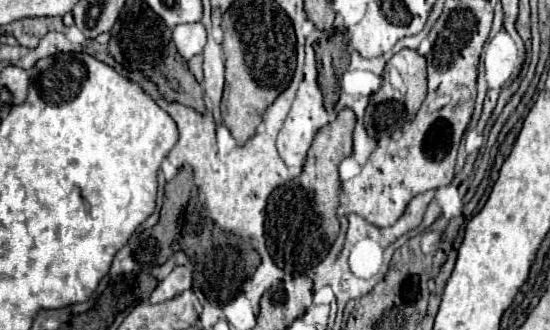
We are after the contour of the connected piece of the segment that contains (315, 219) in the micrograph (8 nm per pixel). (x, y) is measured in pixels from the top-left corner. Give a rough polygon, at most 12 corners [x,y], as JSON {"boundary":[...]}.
{"boundary":[[354,112],[320,128],[302,174],[268,198],[276,266],[306,274],[340,228],[338,164]]}

